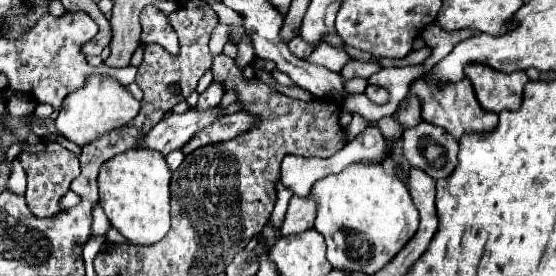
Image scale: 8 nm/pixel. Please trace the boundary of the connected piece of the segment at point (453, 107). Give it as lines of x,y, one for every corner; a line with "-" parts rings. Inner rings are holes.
418,79
410,85
410,91
422,99
422,119
436,127
444,127
444,131
452,133
458,139
468,133
490,133
498,125
498,115
486,113
480,107
468,79
460,81
458,85
446,85
446,89
432,89
424,79

